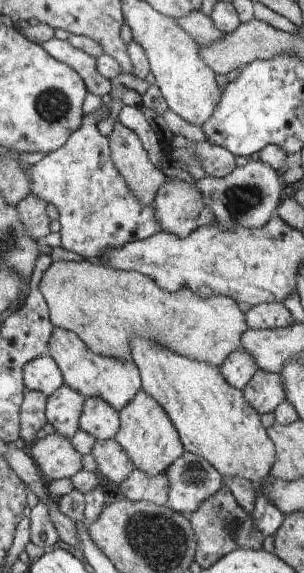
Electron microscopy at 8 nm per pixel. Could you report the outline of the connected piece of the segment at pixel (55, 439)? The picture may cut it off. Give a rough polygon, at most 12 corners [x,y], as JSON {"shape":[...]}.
{"shape":[[47,434],[27,448],[48,481],[73,478],[82,457]]}

